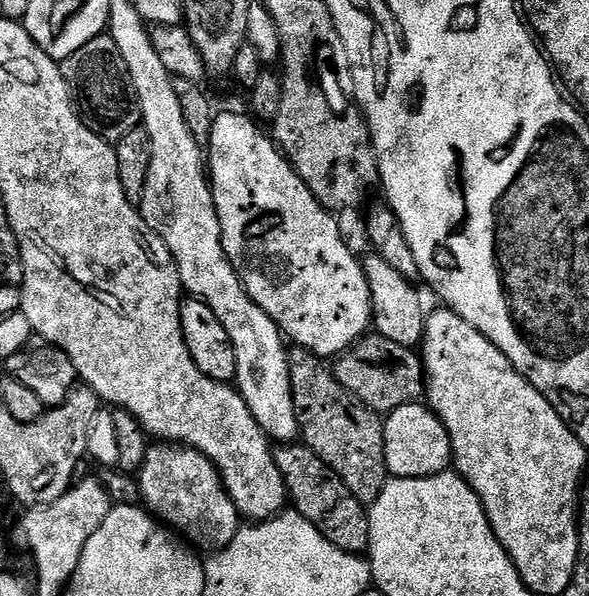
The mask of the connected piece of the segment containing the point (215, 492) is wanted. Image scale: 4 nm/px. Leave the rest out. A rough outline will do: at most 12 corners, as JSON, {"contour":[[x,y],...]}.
{"contour":[[181,445],[147,446],[145,510],[187,544],[218,549],[240,516],[218,468]]}

